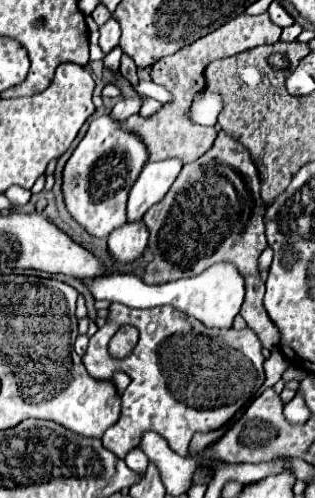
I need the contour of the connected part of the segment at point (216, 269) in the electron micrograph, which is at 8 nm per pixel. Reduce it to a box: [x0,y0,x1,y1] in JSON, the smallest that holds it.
[89,262,245,328]

